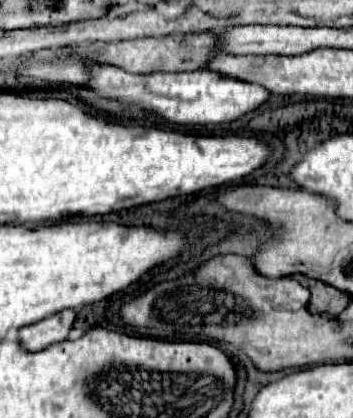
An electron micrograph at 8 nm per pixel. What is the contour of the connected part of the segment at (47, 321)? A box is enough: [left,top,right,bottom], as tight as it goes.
[20,310,76,352]

